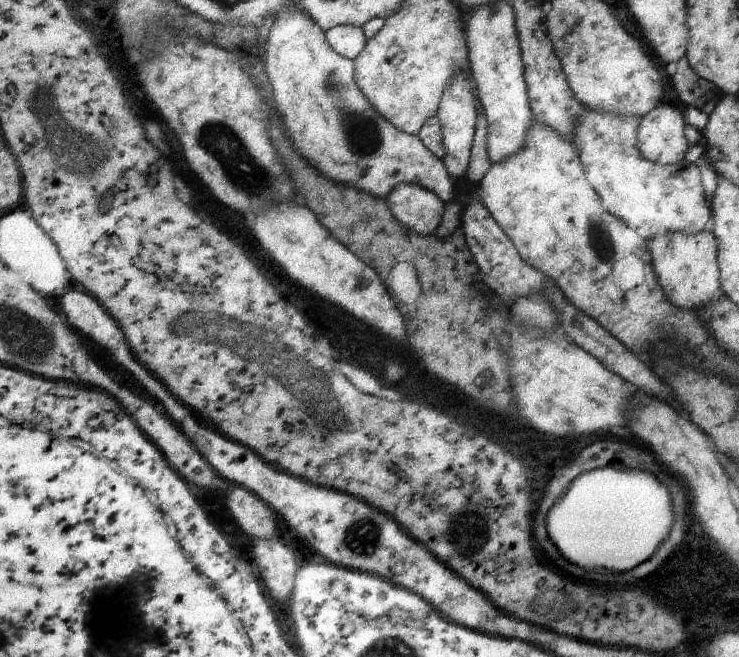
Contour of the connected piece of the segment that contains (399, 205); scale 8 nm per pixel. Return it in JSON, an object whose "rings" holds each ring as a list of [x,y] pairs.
{"rings":[[[408,183],[398,184],[386,202],[394,218],[420,236],[437,232],[446,208],[446,202],[442,202],[434,192]]]}

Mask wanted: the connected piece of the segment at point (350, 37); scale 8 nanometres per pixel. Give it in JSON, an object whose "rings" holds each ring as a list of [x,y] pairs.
{"rings":[[[341,25],[324,31],[327,44],[340,57],[354,61],[364,51],[366,36],[360,26]]]}

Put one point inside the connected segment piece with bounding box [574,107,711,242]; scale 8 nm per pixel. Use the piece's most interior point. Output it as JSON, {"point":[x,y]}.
{"point":[652,199]}

